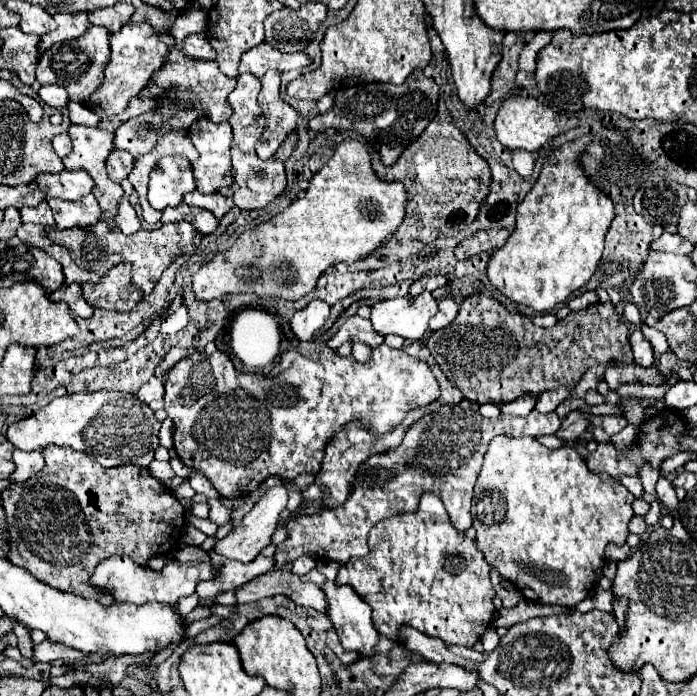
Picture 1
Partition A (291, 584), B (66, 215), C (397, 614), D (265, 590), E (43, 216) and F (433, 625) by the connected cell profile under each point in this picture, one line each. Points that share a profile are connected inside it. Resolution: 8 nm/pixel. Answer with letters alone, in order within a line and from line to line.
A D
B
C F
E

